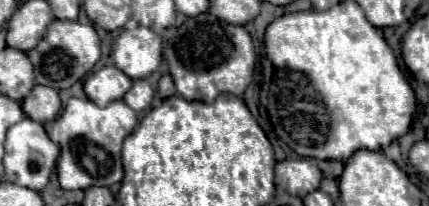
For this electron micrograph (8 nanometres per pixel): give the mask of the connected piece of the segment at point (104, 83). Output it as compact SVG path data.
M102 67L84 79L84 91L88 99L98 103L100 107L122 99L130 87L132 79L126 77L118 67Z

